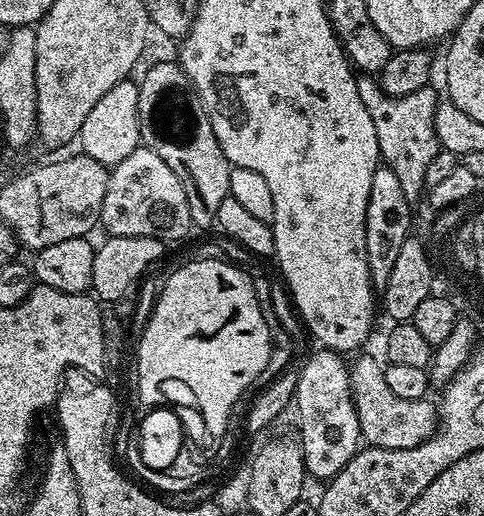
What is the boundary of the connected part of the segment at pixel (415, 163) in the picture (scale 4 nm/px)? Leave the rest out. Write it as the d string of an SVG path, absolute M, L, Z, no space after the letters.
M368 74L357 75L356 85L358 98L366 102L366 110L370 110L370 118L374 118L374 134L378 134L383 167L394 170L395 177L402 185L402 194L406 194L408 201L416 202L419 196L421 199L426 188L426 166L430 166L430 162L434 162L442 150L434 130L434 114L438 103L435 87L414 90L414 94L405 96L387 96L379 83Z

